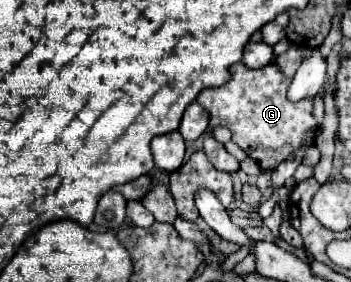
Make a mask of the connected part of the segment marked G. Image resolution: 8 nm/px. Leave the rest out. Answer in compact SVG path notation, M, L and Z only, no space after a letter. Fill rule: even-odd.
M237 62L231 68L231 80L217 88L205 88L197 102L209 110L211 128L227 126L233 134L233 142L259 164L261 172L271 172L305 142L311 142L313 130L317 130L313 118L313 96L291 102L287 98L289 84L291 78L285 76L277 64L251 70L243 62Z

